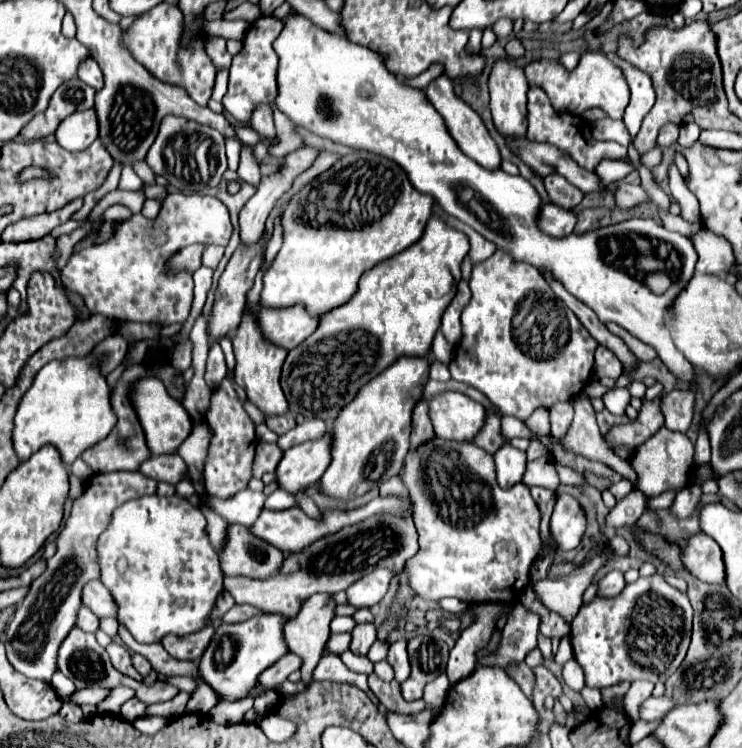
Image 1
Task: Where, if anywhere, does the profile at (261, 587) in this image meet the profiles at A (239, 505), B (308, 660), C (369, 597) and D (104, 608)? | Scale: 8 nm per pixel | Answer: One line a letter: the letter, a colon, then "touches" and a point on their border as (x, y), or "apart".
A: apart
B: touches (308, 597)
C: touches (371, 572)
D: apart

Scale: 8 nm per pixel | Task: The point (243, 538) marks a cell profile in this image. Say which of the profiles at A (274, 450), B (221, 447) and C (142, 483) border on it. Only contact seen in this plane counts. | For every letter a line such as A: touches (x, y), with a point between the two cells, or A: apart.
A: apart
B: apart
C: apart

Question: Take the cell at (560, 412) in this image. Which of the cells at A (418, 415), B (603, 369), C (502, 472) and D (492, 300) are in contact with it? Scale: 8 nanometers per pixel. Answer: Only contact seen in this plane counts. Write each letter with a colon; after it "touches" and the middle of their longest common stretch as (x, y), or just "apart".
A: apart
B: apart
C: apart
D: touches (559, 402)

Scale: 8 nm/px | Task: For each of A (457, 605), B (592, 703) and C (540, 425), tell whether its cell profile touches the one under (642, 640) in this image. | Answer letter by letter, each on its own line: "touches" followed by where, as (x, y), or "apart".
A: apart
B: touches (591, 687)
C: apart

